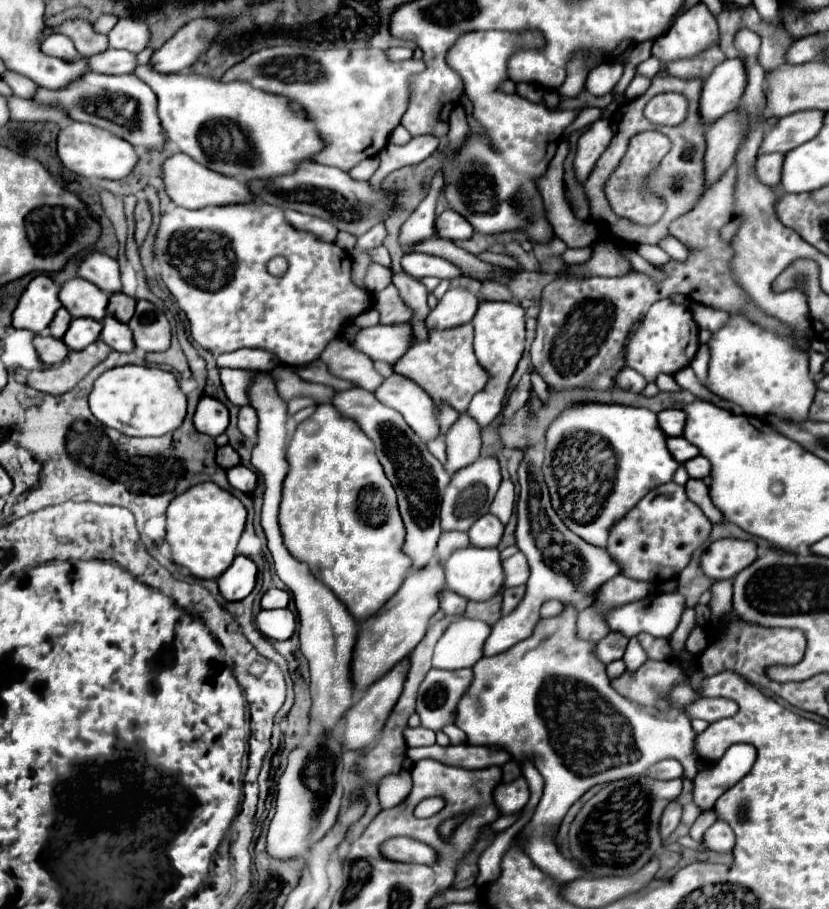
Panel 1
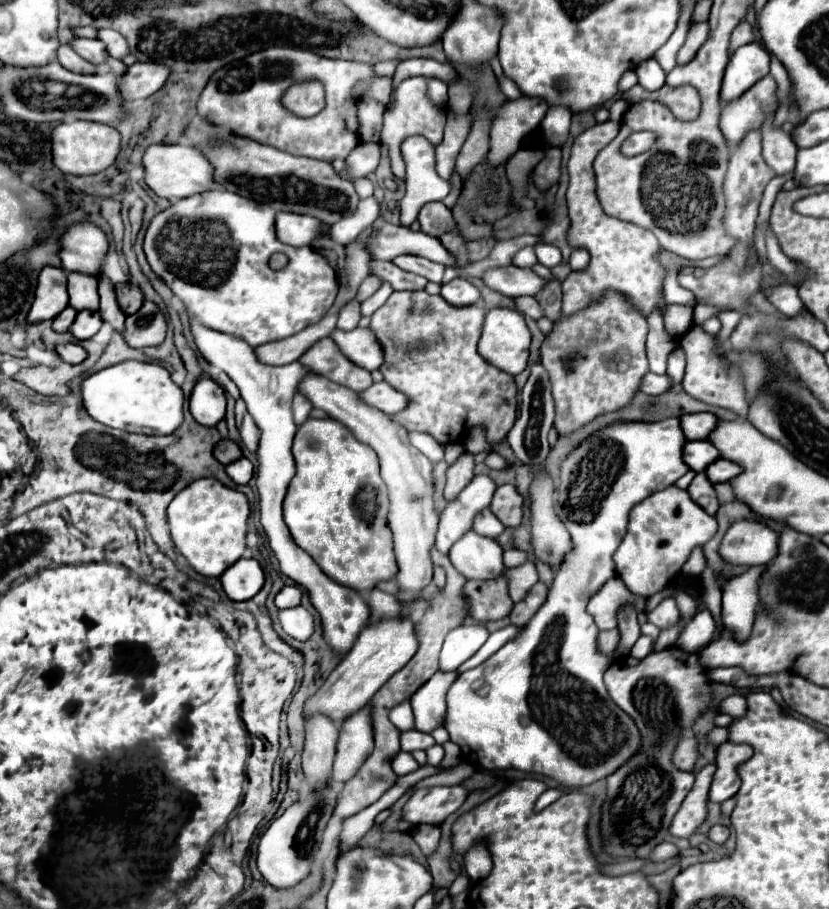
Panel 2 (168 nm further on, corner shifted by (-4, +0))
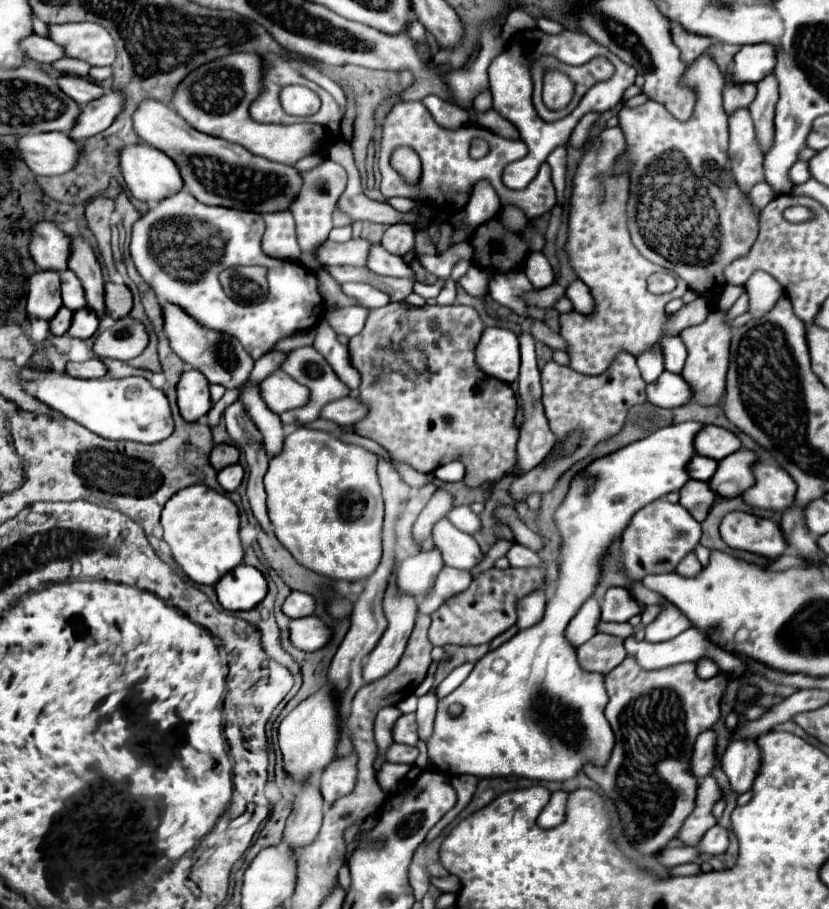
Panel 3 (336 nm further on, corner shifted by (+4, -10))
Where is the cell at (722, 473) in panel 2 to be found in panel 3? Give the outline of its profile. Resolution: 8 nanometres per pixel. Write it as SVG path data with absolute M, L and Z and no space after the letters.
M738 450L736 454L720 460L716 474L710 480L710 488L726 498L744 494L754 484L752 466L758 462L758 454L752 450Z

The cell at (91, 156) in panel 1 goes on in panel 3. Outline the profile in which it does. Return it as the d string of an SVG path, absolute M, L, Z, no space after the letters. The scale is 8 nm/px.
M60 132L20 136L16 148L20 148L20 158L36 176L66 174L76 164L80 152L80 146Z

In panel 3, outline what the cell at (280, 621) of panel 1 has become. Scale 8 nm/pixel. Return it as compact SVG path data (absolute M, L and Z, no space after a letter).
M304 616L290 620L290 640L296 648L316 652L324 648L332 638L332 630L316 616Z

